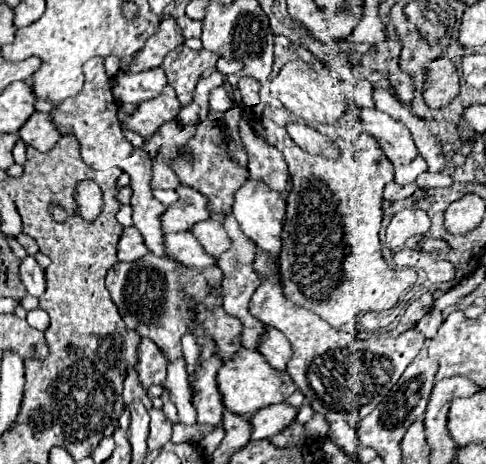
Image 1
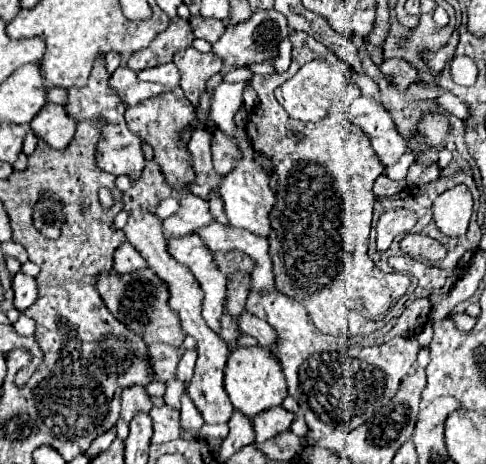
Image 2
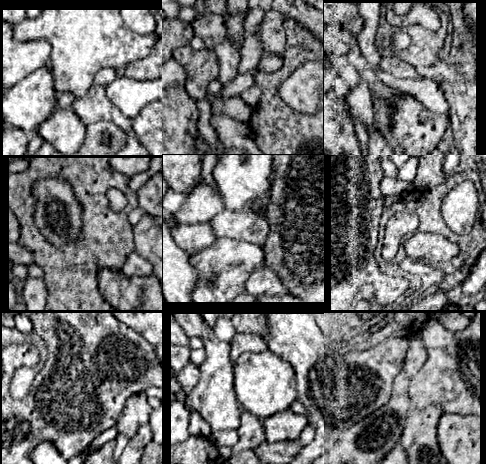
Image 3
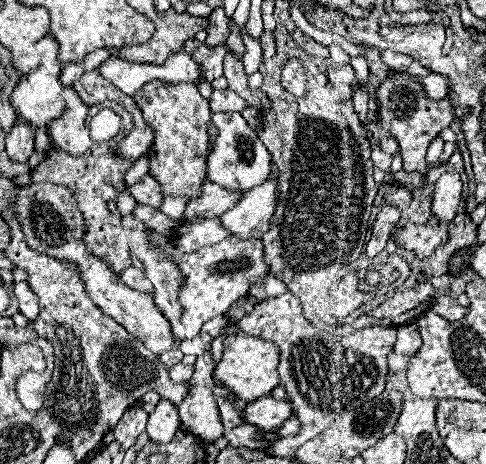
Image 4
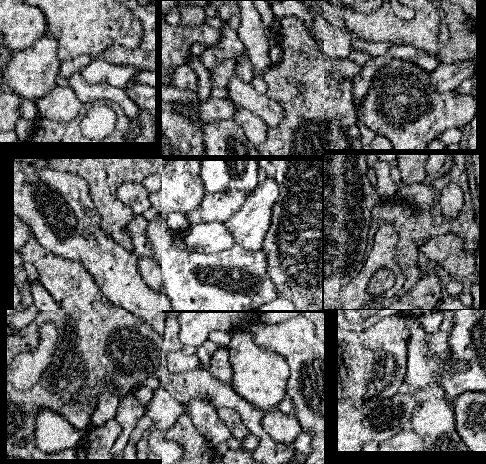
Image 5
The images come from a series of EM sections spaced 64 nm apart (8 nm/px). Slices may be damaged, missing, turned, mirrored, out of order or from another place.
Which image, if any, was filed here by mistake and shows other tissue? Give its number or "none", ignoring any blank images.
none

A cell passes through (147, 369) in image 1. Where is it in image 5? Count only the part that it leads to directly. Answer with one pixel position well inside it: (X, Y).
(171, 344)

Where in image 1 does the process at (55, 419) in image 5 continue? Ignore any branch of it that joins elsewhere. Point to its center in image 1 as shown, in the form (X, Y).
(62, 460)

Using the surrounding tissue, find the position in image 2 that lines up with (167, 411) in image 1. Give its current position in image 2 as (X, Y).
(173, 412)

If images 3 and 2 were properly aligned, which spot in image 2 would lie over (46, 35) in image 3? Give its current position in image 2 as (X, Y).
(44, 26)

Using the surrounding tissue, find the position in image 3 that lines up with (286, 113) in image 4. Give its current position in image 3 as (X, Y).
(287, 119)

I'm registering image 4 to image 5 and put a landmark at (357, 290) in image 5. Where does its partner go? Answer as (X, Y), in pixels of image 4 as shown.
(354, 277)

